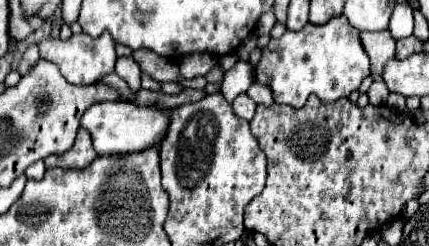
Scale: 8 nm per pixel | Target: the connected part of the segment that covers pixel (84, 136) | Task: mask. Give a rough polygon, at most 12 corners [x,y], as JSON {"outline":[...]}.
{"outline":[[78,131],[76,143],[62,155],[50,155],[48,167],[84,169],[98,155],[90,133]]}

